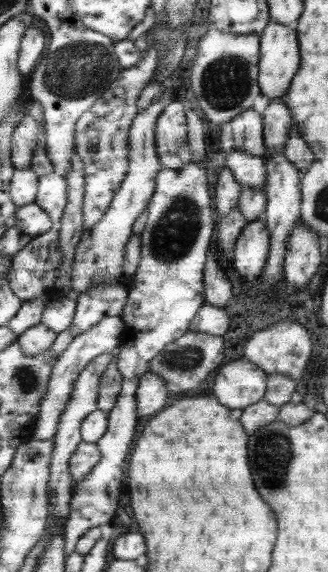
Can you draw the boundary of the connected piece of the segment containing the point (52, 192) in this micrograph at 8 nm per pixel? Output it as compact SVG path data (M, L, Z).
M59 173L41 176L37 202L50 213L56 225L65 217L69 204L69 180Z

